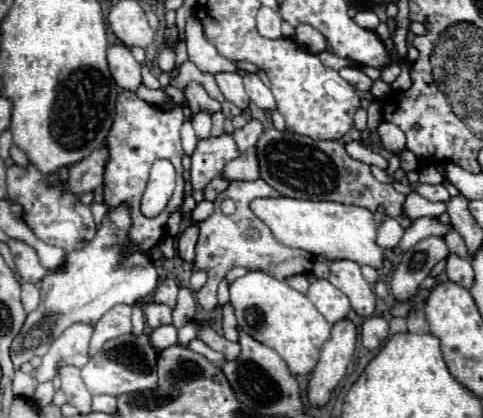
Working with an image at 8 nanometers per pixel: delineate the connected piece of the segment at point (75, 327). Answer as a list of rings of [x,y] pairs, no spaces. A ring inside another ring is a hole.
[[[72,324],[66,328],[50,346],[46,356],[42,358],[42,364],[36,368],[36,380],[46,382],[52,380],[64,362],[74,366],[84,366],[90,360],[88,346],[92,338],[94,326],[92,324]]]

